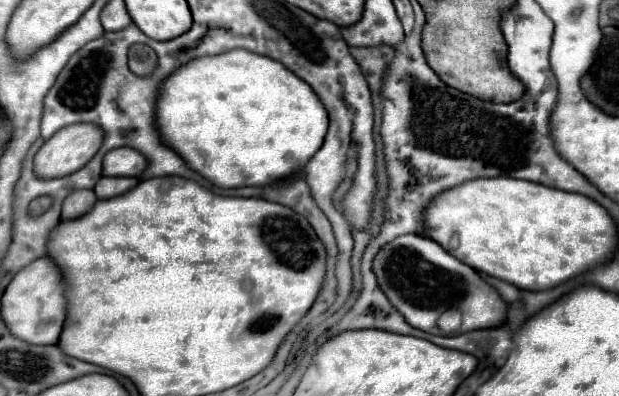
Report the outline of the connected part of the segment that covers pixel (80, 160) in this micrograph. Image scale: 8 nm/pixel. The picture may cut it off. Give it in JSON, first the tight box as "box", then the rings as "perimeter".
{"box":[35,123,101,177],"perimeter":[[[93,123],[69,125],[57,131],[35,155],[37,177],[65,177],[89,163],[101,147],[101,127]]]}

